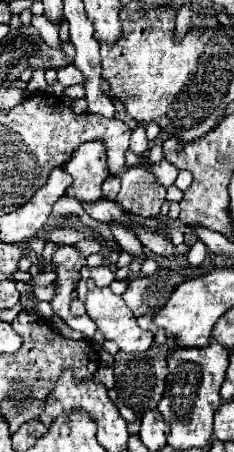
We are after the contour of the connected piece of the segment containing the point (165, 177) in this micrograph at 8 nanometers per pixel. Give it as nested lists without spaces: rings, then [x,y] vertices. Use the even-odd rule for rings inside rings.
[[[167,160],[151,164],[149,170],[155,174],[155,178],[159,180],[159,184],[163,184],[165,188],[169,188],[175,182],[175,178],[177,178],[177,168],[173,164],[169,164]]]

